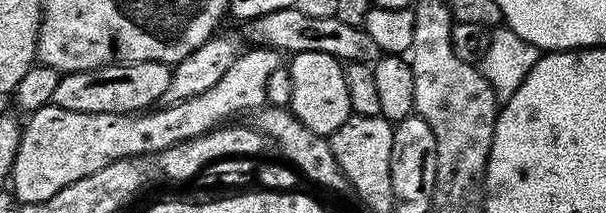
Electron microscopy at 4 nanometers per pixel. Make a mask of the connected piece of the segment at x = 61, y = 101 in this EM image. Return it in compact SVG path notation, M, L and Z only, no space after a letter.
M163 63L118 65L111 69L101 69L98 73L70 73L62 76L52 104L56 105L58 109L87 115L96 113L140 115L152 110L154 106L164 100L167 87L171 87L172 78L173 69Z

